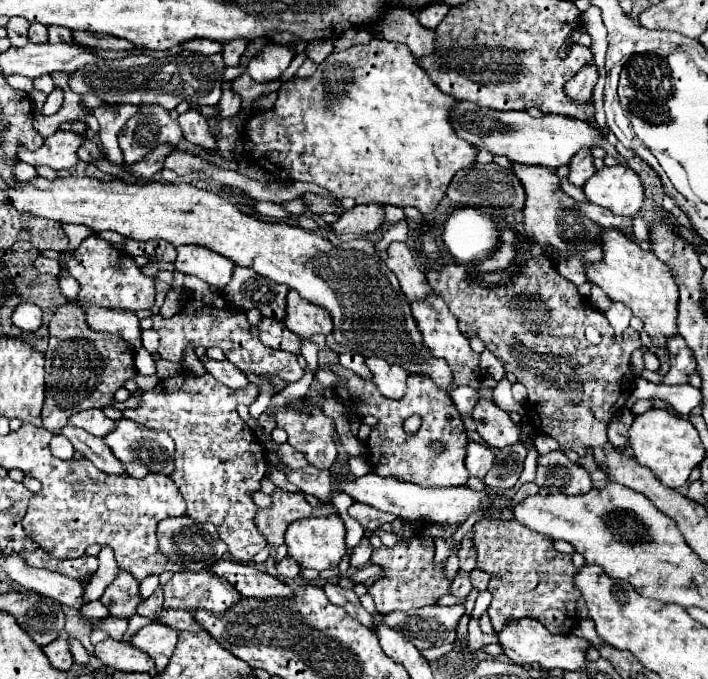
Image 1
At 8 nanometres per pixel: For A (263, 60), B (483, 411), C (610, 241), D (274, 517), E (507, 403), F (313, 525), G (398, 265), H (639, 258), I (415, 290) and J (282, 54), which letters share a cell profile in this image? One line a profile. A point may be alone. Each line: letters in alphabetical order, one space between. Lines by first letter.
A J
B
C H
D
E
F
G I

